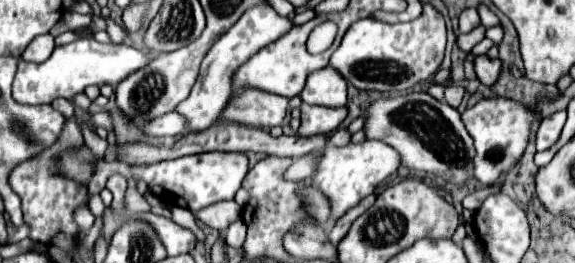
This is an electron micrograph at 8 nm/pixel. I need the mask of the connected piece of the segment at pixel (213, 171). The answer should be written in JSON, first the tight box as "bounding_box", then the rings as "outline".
{"bounding_box":[88,151,248,211],"outline":[[[212,151],[212,153],[198,153],[198,155],[186,155],[186,157],[178,157],[172,161],[162,161],[162,163],[154,163],[154,165],[136,165],[136,167],[128,167],[124,163],[105,163],[99,160],[93,175],[90,175],[90,183],[88,183],[88,191],[92,193],[100,193],[106,185],[106,179],[112,173],[122,173],[124,177],[138,177],[144,179],[150,187],[150,191],[164,201],[166,205],[180,205],[180,207],[188,207],[190,211],[200,211],[202,207],[208,207],[210,203],[218,203],[224,199],[234,199],[236,191],[240,189],[246,173],[248,173],[248,157],[242,151],[230,151],[230,153],[220,153],[220,151]]]}

